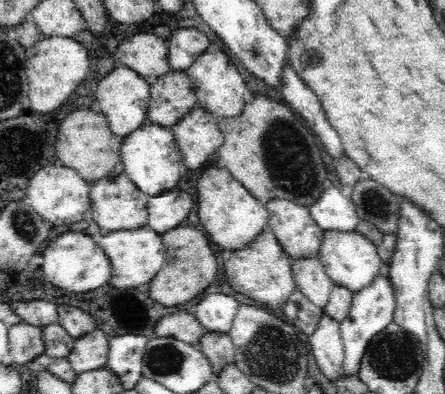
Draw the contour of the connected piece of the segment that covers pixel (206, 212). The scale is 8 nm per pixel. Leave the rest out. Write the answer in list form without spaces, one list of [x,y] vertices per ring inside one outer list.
[[[212,166],[198,178],[198,212],[210,240],[220,250],[244,249],[254,236],[268,229],[269,212],[265,203],[256,200],[225,168]]]

